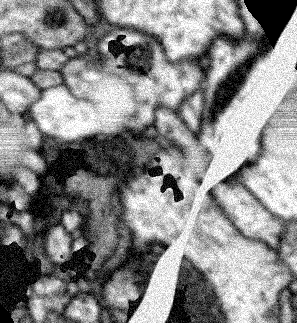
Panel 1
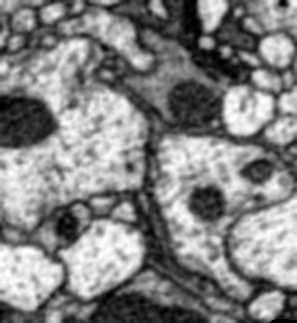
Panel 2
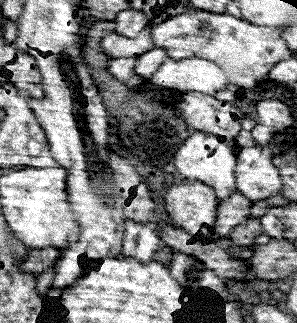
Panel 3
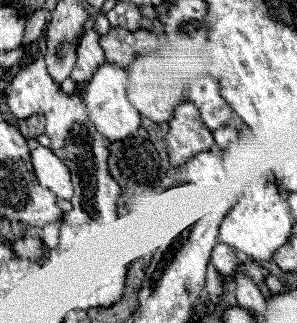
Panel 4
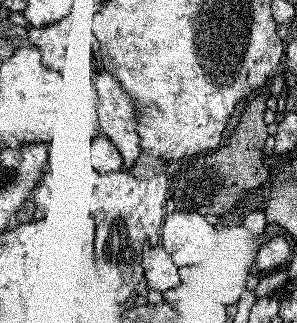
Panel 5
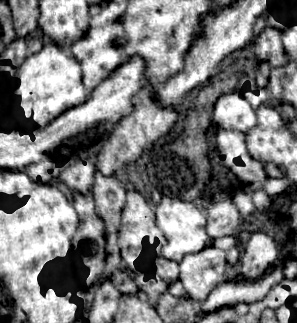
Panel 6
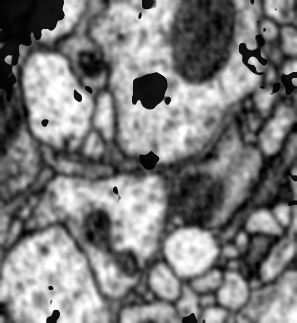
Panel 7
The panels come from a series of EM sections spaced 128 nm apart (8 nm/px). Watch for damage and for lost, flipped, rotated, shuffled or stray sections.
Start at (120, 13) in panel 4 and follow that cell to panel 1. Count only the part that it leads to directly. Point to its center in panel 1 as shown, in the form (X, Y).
(50, 59)

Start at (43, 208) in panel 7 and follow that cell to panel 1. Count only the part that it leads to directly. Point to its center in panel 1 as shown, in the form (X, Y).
(138, 60)

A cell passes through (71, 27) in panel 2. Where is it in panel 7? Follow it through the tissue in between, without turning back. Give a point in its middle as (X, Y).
(272, 136)

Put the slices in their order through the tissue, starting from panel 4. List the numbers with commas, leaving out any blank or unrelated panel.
4, 3, 6, 1, 5, 7, 2

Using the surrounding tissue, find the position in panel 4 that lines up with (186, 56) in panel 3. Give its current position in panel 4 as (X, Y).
(42, 182)

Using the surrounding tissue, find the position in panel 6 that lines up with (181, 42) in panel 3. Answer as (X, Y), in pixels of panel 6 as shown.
(266, 131)

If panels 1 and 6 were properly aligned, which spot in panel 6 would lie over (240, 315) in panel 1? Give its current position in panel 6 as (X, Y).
(172, 7)

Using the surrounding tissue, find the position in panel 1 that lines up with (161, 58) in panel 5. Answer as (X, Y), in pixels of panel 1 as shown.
(223, 252)

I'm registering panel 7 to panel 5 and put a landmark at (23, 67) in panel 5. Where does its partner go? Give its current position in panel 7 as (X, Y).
(47, 66)

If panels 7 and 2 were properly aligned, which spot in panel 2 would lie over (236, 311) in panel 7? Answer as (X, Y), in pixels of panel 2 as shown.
(292, 60)

